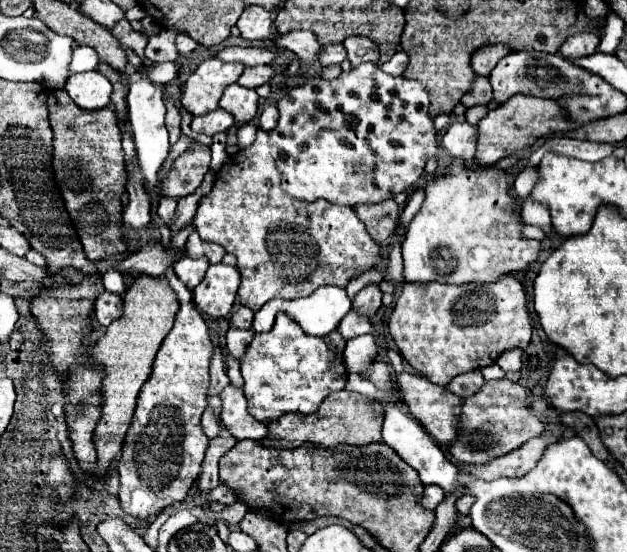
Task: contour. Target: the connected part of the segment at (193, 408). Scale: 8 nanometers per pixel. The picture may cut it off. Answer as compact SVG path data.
M167 268L163 278L171 284L179 298L179 312L173 330L165 336L153 374L143 384L133 422L125 436L117 472L121 476L119 502L121 508L135 518L153 522L155 516L169 504L181 502L191 484L201 474L201 464L207 452L209 438L201 428L201 414L207 408L211 340L201 312L193 304L193 294L175 278L173 268Z

